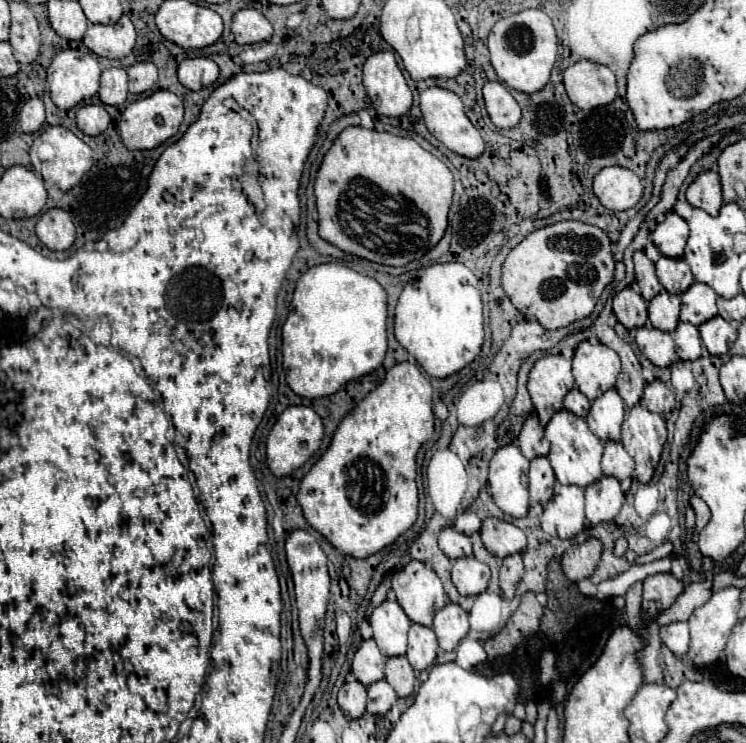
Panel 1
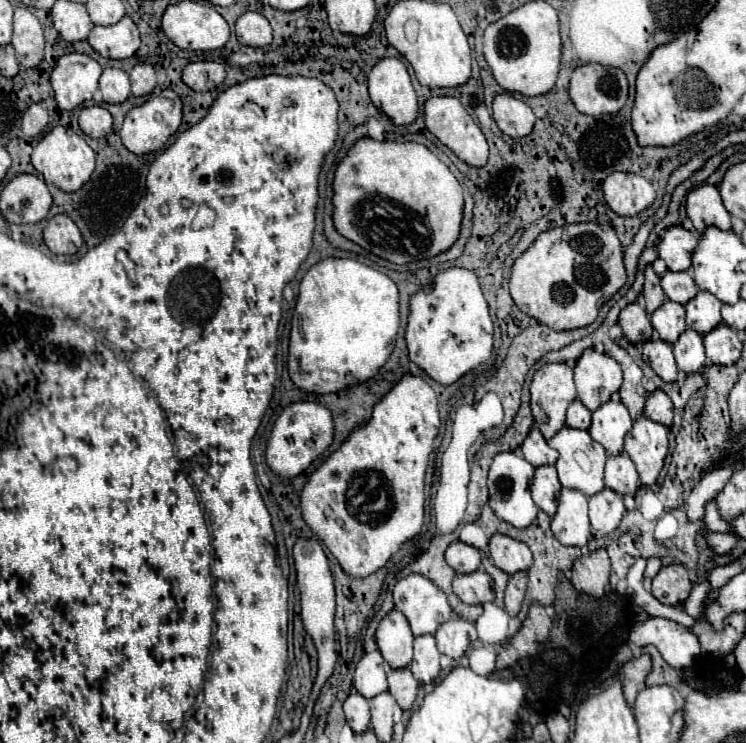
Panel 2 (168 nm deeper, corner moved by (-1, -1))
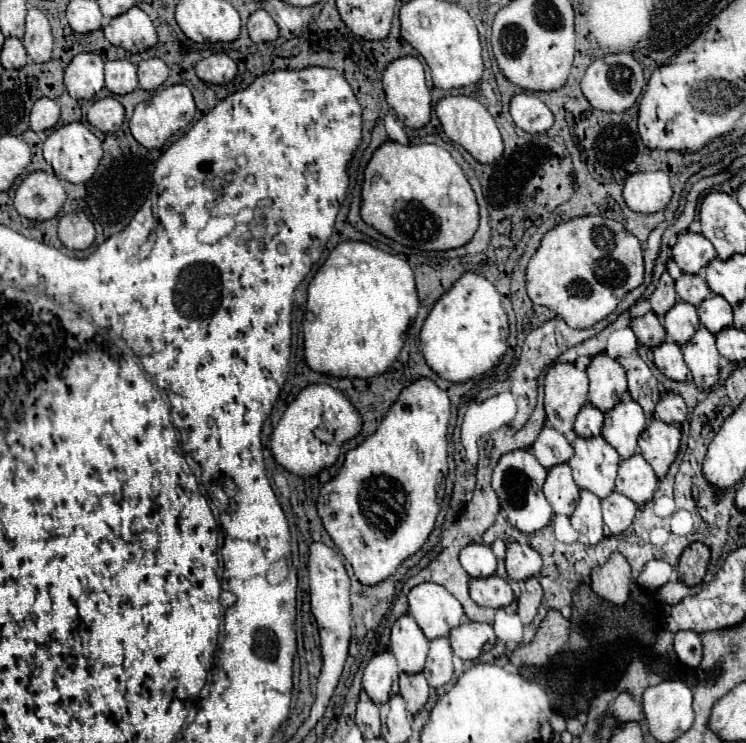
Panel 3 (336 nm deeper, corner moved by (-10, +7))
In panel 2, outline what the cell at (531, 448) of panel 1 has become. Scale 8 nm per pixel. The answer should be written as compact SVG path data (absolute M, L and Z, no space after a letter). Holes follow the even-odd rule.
M537 426L531 428L529 436L527 436L525 442L521 444L521 452L523 452L523 458L525 458L527 462L531 462L535 468L537 468L537 466L543 466L543 464L555 464L555 460L559 458L559 452L553 450L553 448L545 442L545 438L543 438L543 434L539 432Z

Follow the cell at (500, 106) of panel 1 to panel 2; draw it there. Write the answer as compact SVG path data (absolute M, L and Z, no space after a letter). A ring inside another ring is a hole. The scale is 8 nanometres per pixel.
M497 94L493 100L493 116L499 130L507 136L527 136L533 130L535 116L531 108L513 94Z

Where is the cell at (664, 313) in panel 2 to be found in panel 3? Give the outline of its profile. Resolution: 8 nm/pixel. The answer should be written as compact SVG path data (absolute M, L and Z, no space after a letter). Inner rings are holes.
M676 302L674 308L668 310L668 314L664 316L664 328L666 328L666 334L672 340L676 340L676 344L684 346L700 328L696 308L688 302Z

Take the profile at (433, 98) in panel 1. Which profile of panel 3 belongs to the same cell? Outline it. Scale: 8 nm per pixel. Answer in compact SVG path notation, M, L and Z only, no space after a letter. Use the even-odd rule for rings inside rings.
M446 96L438 102L436 116L442 122L442 130L446 132L446 136L452 142L460 144L464 150L468 150L476 162L494 164L502 156L504 144L502 144L500 130L494 118L490 116L490 112L478 100L468 98L468 96Z

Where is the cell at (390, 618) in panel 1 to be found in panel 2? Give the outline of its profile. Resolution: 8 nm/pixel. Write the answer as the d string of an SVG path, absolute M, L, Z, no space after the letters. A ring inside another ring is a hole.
M391 610L377 626L375 640L379 652L391 668L403 668L413 656L413 634L407 618L399 610Z

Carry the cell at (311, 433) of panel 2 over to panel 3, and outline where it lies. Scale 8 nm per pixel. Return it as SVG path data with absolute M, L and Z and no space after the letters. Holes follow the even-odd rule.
M310 384L296 396L292 404L288 404L284 416L270 436L270 450L280 466L300 478L306 478L336 464L342 444L358 436L360 430L362 416L344 392L332 388L330 384Z

